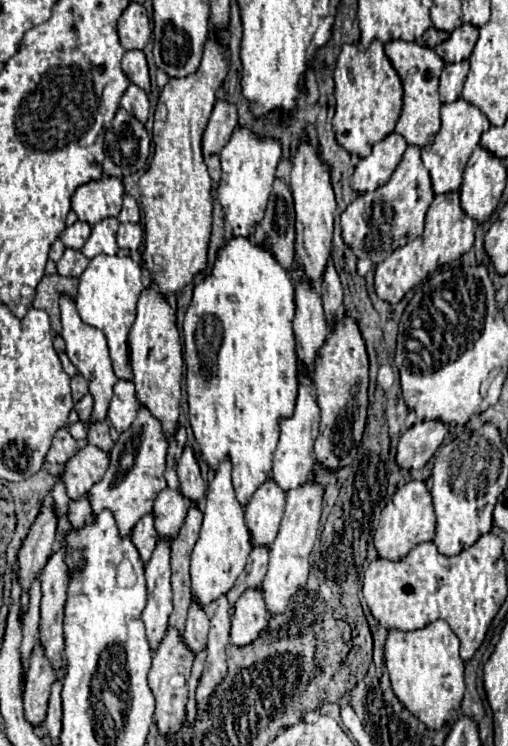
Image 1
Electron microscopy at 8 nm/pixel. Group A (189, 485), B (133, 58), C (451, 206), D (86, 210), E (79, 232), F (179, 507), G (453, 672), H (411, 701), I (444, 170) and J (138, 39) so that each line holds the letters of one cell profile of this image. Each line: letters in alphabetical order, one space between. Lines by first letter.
A
B
C
D
E
F
G H
I
J

